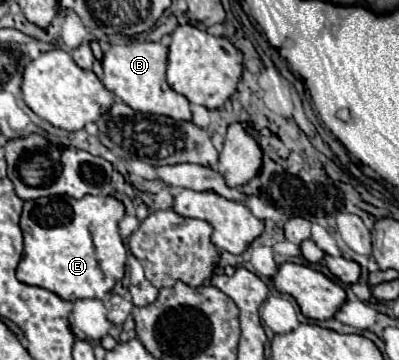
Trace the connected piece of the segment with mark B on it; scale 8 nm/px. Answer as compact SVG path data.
M129 42L111 46L103 58L103 86L121 98L133 110L157 116L169 116L173 120L191 120L191 104L185 96L169 88L165 80L167 70L167 48L159 42Z

